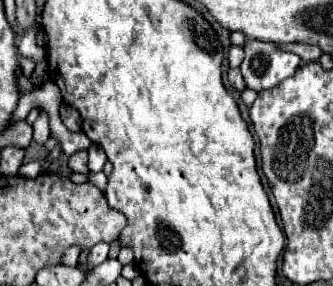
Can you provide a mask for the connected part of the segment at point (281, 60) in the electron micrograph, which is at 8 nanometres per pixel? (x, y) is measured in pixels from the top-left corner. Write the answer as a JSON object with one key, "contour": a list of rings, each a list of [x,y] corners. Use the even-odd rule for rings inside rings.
{"contour":[[[231,32],[231,44],[245,44],[245,60],[241,64],[241,72],[247,88],[257,92],[275,88],[279,82],[293,76],[301,64],[301,58],[297,54],[283,52],[271,42],[245,42],[245,34],[241,32]]]}

